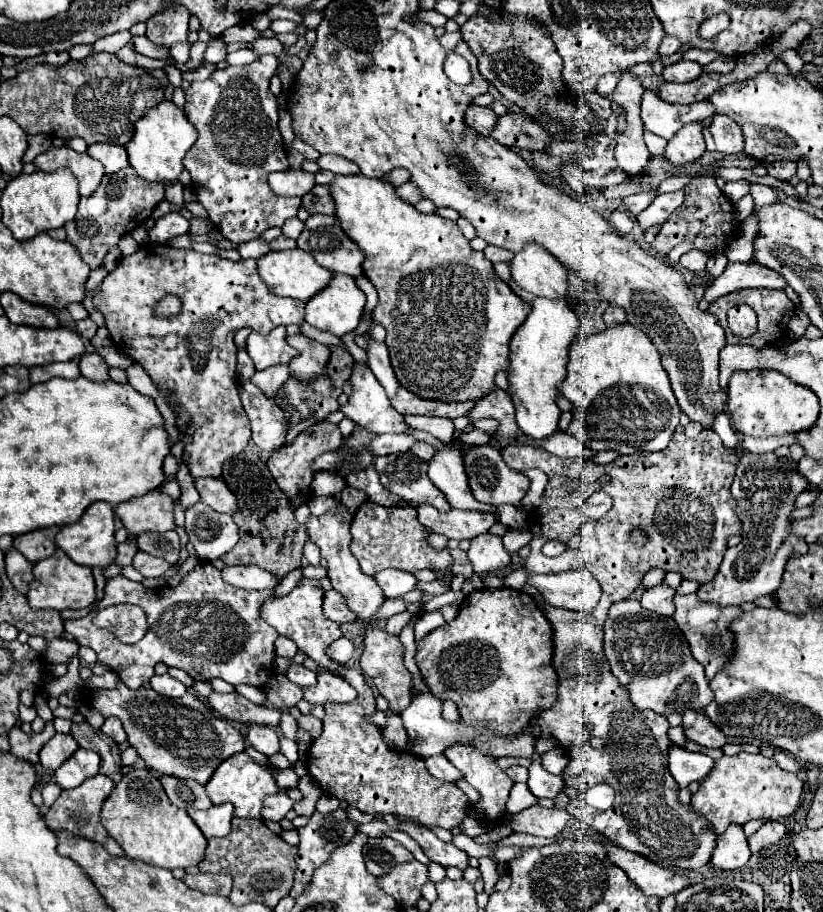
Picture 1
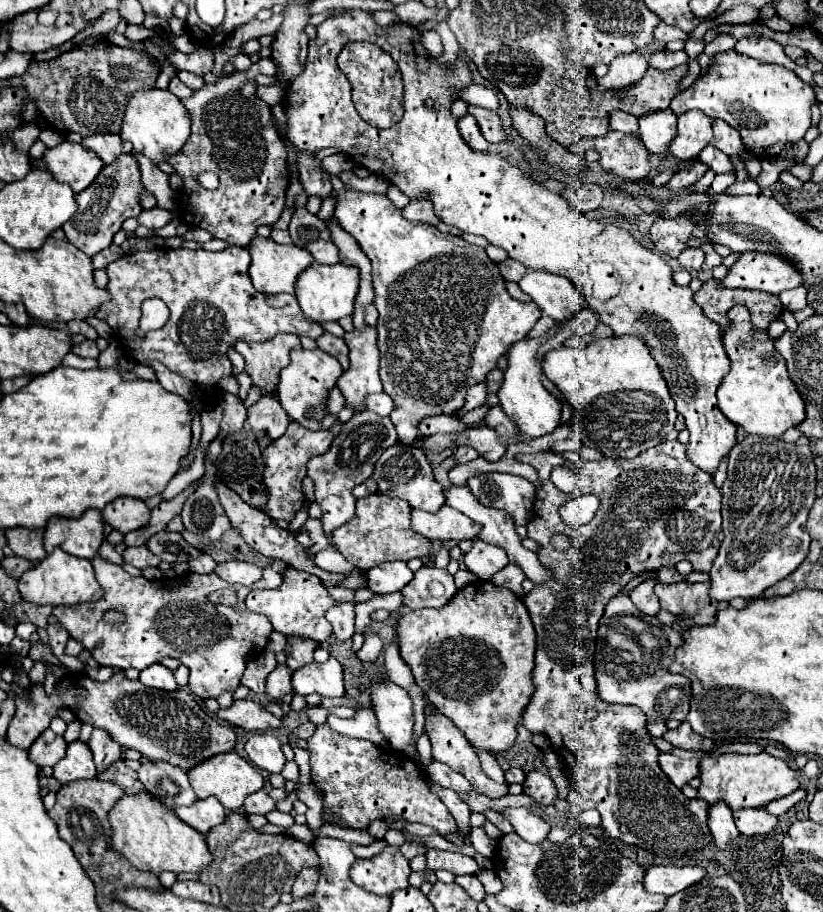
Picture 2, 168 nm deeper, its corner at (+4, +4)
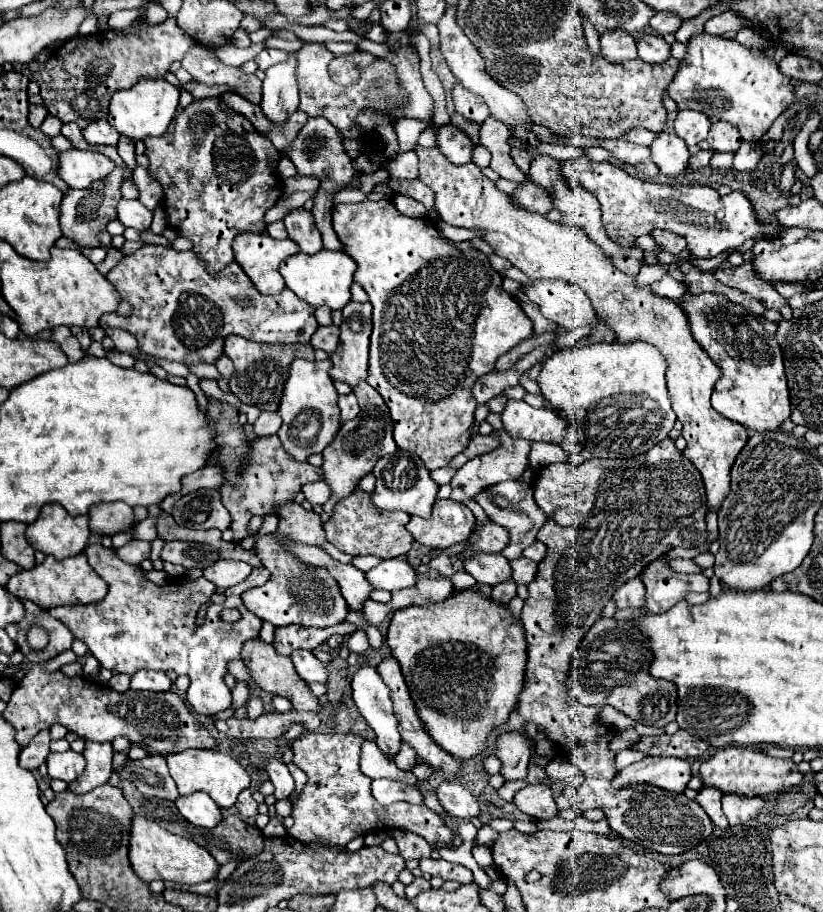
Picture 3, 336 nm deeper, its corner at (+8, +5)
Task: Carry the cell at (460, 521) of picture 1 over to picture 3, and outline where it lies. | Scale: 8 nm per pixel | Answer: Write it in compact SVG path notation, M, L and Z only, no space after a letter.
M445 499L433 505L433 517L411 517L407 531L415 541L429 549L447 549L465 541L475 525L475 515L469 507Z

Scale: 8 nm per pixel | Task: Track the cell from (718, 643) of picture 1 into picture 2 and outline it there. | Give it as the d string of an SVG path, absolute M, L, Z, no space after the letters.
M657 582L655 594L661 600L661 608L669 610L681 618L681 632L689 630L695 624L709 624L715 622L717 616L717 602L709 598L709 582L703 584L661 584Z

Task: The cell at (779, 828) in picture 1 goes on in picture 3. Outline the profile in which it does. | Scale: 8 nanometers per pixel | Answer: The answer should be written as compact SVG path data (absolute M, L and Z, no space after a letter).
M725 793L721 801L723 813L729 817L729 825L747 823L749 819L757 817L765 807L765 801L761 797L739 797L735 793Z

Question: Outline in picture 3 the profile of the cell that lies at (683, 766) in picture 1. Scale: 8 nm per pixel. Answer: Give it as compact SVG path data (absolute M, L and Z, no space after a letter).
M645 757L617 773L611 783L613 789L621 789L633 783L647 783L667 791L683 793L691 779L691 765L685 759L675 757Z

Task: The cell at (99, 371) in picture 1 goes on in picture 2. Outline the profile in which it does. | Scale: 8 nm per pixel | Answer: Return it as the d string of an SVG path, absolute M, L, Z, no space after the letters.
M85 340L83 344L75 344L71 352L81 356L81 358L97 358L99 356L99 348L95 346L93 340Z

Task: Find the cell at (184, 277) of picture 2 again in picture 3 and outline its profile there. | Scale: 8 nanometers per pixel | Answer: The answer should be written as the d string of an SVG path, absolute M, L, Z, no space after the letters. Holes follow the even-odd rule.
M143 245L133 255L123 257L121 263L109 271L107 281L119 291L123 301L133 305L133 315L121 317L107 313L99 325L103 329L117 327L129 331L137 337L143 353L159 359L187 365L199 361L215 363L223 353L227 335L249 337L259 343L309 343L317 329L311 305L299 301L287 287L279 295L259 293L235 261L213 279L191 251L175 253L169 247ZM241 295L249 299L247 309L241 309L235 301Z

